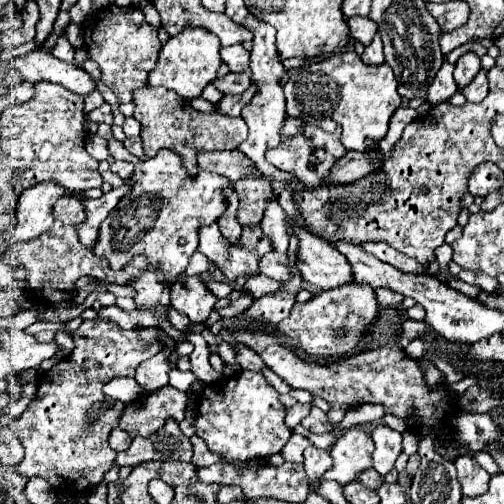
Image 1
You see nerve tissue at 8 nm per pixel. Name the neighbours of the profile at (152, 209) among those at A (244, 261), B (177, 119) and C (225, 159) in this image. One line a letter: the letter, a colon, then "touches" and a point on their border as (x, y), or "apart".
A: touches (198, 232)
B: touches (180, 158)
C: touches (217, 173)

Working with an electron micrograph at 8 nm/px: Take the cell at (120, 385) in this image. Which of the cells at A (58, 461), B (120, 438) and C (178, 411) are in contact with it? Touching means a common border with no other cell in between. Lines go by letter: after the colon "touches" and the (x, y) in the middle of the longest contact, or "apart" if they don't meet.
A: touches (110, 395)
B: apart
C: touches (135, 399)

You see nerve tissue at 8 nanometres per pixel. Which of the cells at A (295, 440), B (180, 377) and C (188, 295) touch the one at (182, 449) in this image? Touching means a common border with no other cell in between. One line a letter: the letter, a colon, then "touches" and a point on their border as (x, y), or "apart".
A: apart
B: apart
C: apart

